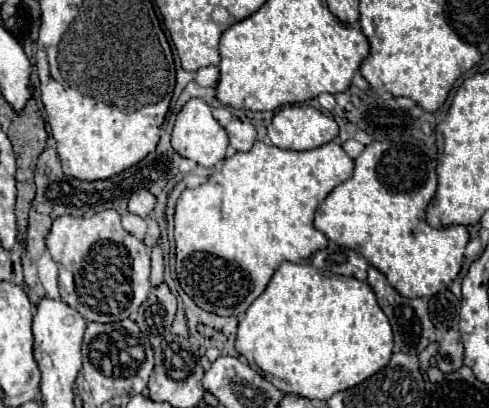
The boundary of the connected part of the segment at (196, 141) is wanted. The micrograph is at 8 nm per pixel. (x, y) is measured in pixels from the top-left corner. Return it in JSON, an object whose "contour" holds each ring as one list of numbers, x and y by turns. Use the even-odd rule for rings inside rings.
{"contour":[[190,98,182,106,182,110,178,112,176,122,174,122,174,130,172,130,172,148,180,156,190,158,190,160,194,160,196,164,200,164,204,168,212,168,220,160,224,160,226,148,228,148,226,130,216,122,216,118,212,116,210,106,202,98]]}

